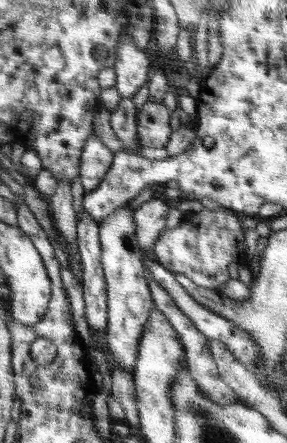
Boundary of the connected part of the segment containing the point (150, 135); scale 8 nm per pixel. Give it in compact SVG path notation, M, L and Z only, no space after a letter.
M147 100L137 117L137 137L142 147L165 147L172 135L170 110L164 102Z

